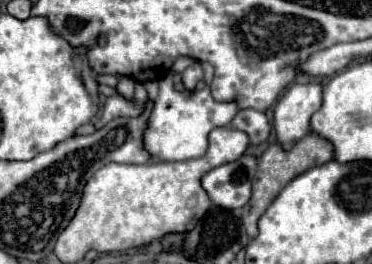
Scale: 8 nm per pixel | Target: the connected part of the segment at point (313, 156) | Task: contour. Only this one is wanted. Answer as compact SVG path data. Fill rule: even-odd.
M308 133L304 139L296 141L290 151L282 151L280 145L270 145L260 157L258 173L256 173L256 179L252 181L252 197L242 207L242 225L244 225L246 233L248 233L248 237L258 235L258 229L256 229L258 217L268 209L268 205L276 199L276 195L282 191L282 187L286 187L288 181L292 181L296 175L304 173L310 167L328 163L330 159L332 159L332 145L326 139L322 139L320 135L316 135L316 133Z

